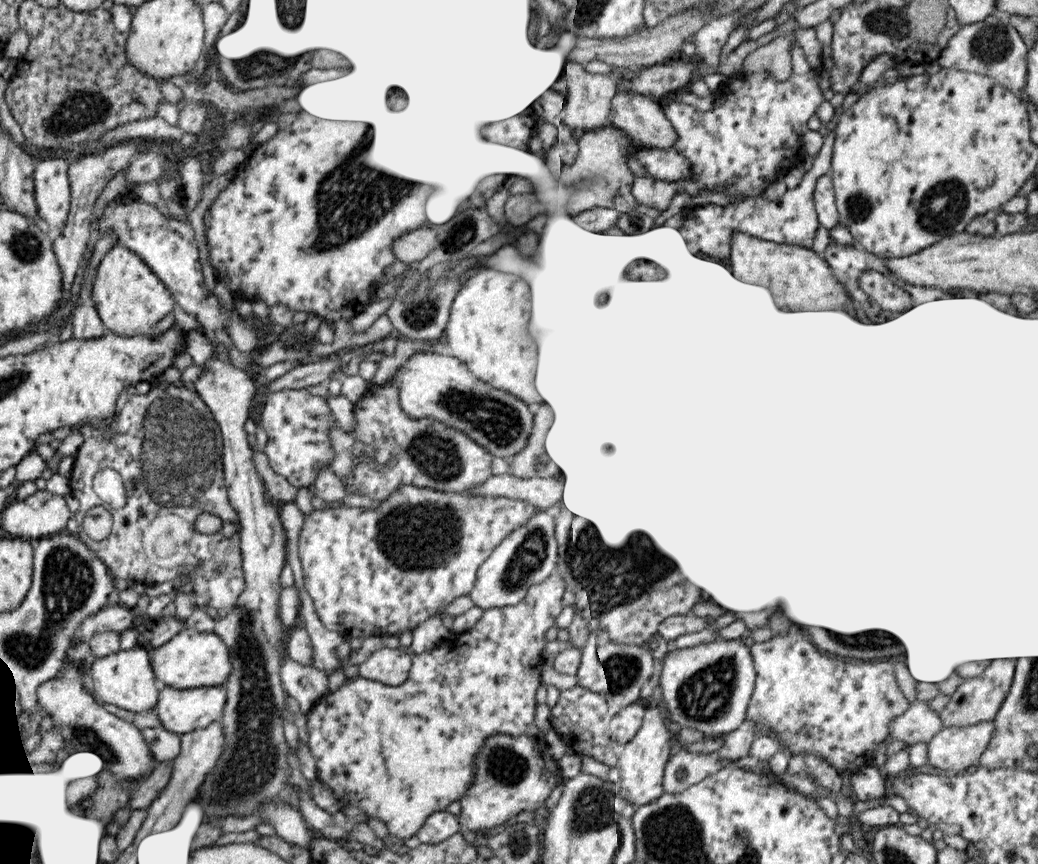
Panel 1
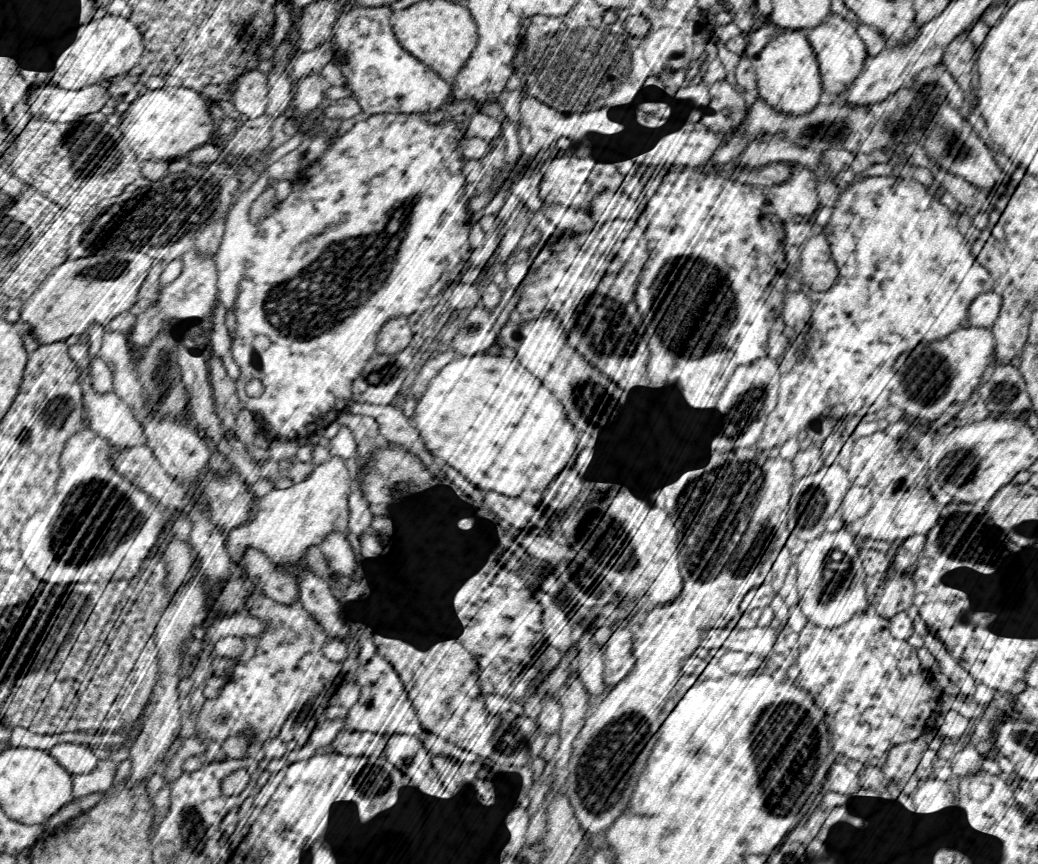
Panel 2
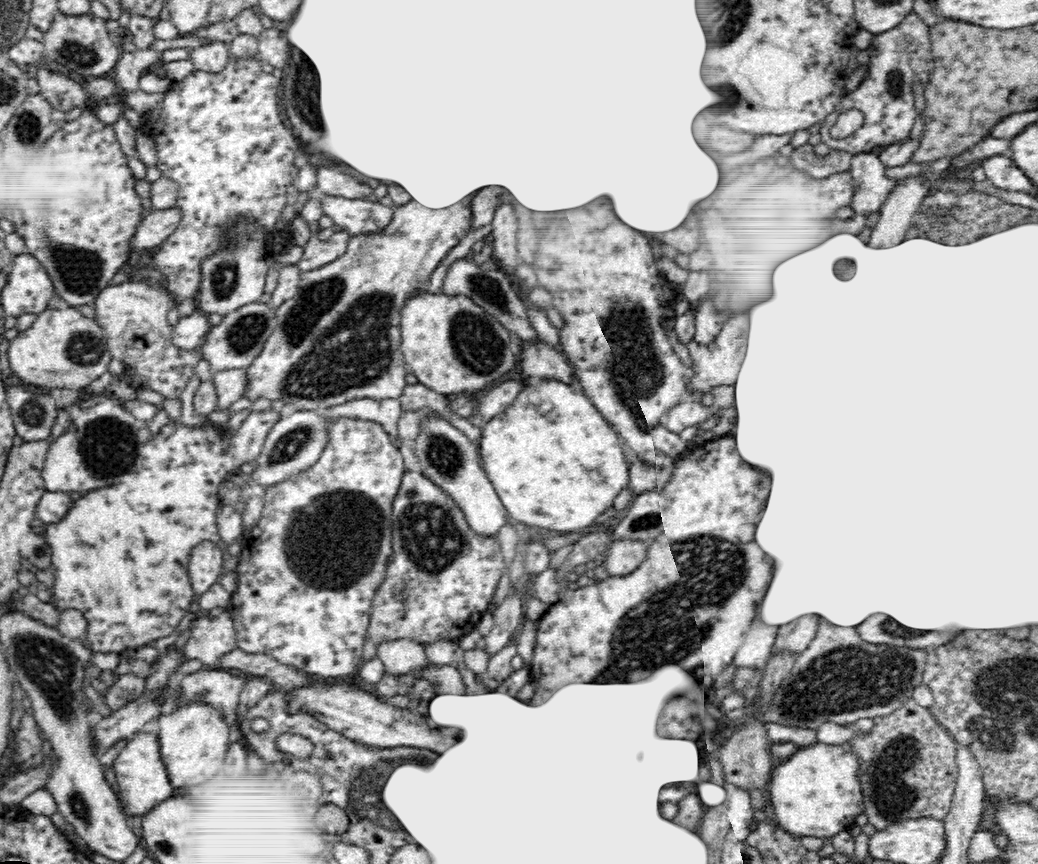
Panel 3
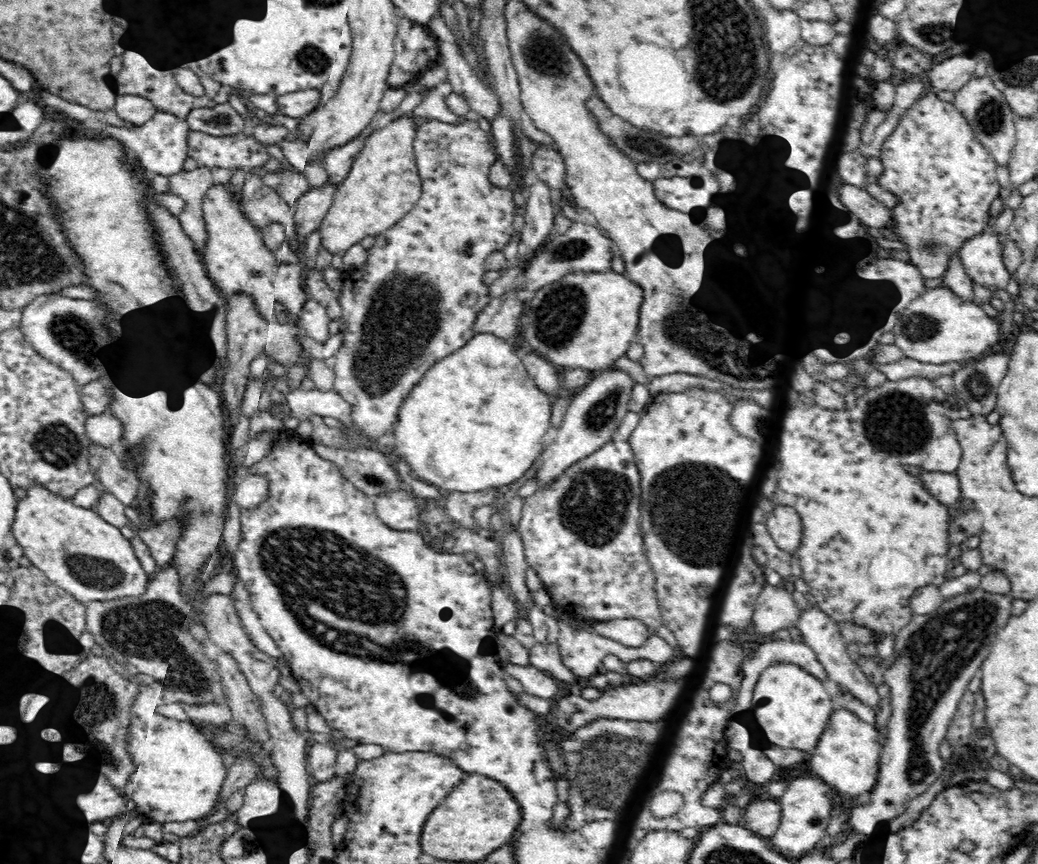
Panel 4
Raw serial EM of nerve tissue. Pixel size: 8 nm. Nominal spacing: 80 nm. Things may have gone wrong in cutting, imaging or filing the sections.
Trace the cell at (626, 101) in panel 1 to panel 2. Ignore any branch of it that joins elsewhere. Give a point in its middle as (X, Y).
(282, 586)

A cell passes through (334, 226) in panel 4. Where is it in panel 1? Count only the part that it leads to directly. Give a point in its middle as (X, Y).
(791, 282)

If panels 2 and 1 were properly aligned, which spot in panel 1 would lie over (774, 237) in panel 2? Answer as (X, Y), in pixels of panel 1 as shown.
(359, 627)

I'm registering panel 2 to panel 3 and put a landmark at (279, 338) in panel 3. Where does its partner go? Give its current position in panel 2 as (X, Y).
(780, 513)

